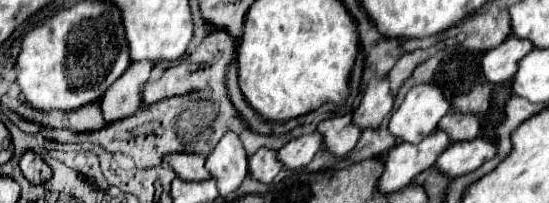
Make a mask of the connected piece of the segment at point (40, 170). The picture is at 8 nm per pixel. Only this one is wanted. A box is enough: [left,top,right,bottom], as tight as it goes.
[20,151,52,185]

